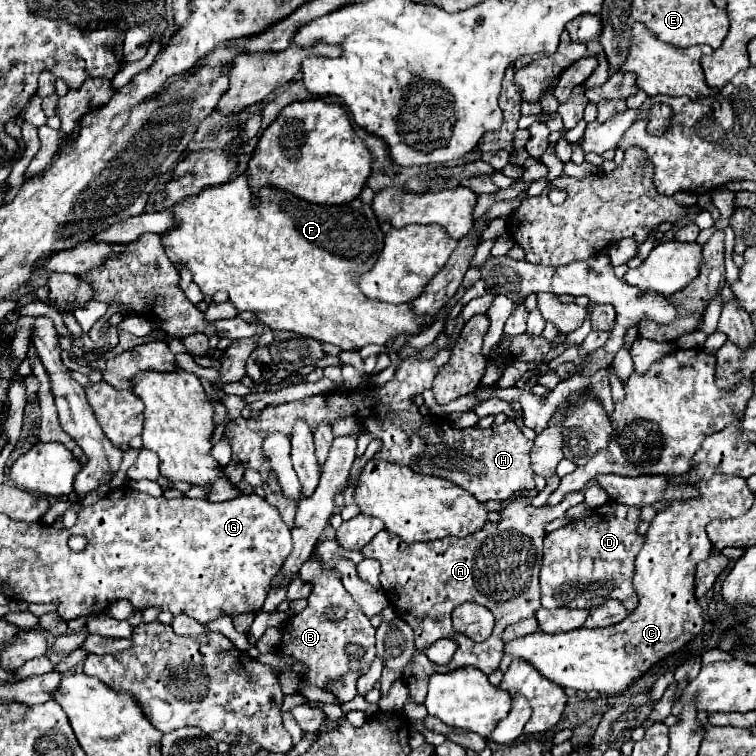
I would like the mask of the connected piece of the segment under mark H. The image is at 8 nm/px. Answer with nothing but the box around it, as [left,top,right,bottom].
[226,350,534,528]

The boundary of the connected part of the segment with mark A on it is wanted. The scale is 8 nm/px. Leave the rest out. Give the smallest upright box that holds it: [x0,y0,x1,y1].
[362,492,582,702]

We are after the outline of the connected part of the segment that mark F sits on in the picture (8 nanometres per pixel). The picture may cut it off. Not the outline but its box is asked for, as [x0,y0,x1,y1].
[162,174,436,350]

